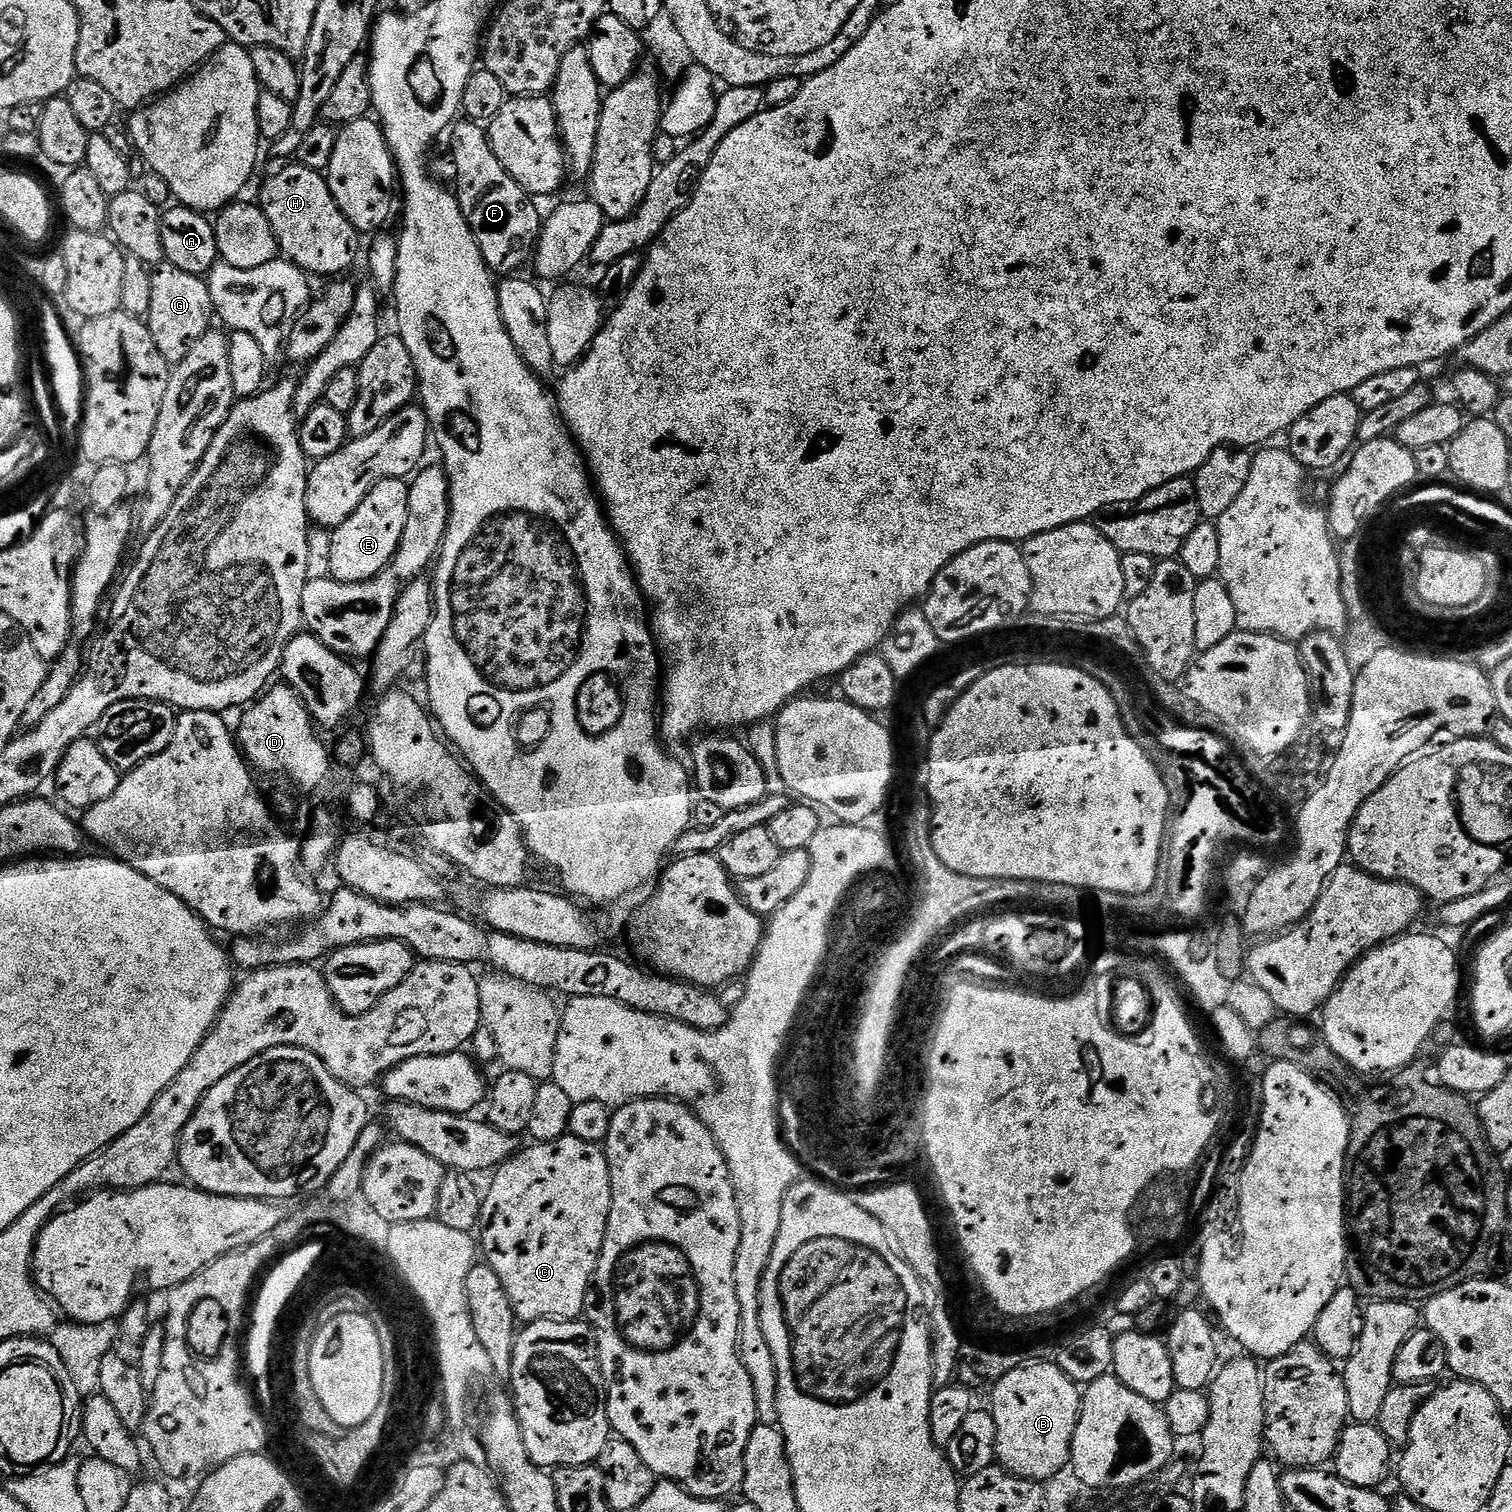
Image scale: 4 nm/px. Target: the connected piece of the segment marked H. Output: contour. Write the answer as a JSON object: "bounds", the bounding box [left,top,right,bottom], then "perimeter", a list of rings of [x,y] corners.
{"bounds":[258,162,361,278],"perimeter":[[[299,162],[285,164],[288,165],[277,176],[265,182],[258,197],[276,235],[279,251],[313,277],[336,278],[347,273],[344,271],[355,262],[360,248],[361,237],[356,227],[342,214],[338,202],[334,202],[334,194],[330,194],[330,186],[321,173]]]}

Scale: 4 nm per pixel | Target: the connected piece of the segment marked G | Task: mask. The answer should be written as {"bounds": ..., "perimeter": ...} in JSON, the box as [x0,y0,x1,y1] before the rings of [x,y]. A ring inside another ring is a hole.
{"bounds":[146,262,214,366],"perimeter":[[[167,262],[155,265],[152,281],[154,287],[146,323],[154,338],[154,346],[158,346],[158,354],[162,354],[162,358],[174,366],[182,362],[182,358],[190,354],[194,342],[198,342],[198,338],[213,327],[214,309],[208,282],[203,276],[186,274],[186,270],[178,270],[178,266]]]}

